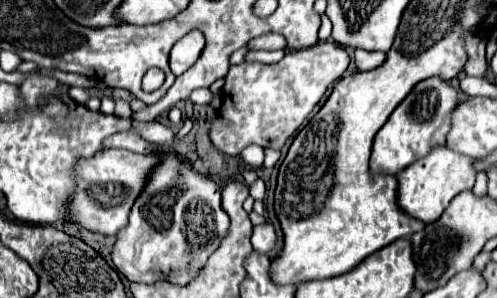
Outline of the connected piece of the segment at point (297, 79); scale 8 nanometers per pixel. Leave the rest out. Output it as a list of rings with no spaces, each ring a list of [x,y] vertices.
[[[320,41],[308,49],[288,51],[280,63],[232,65],[222,89],[220,113],[210,129],[212,143],[226,155],[240,155],[250,143],[264,149],[282,149],[286,139],[300,129],[304,119],[320,103],[326,89],[344,75],[348,65],[348,51],[328,41]]]

